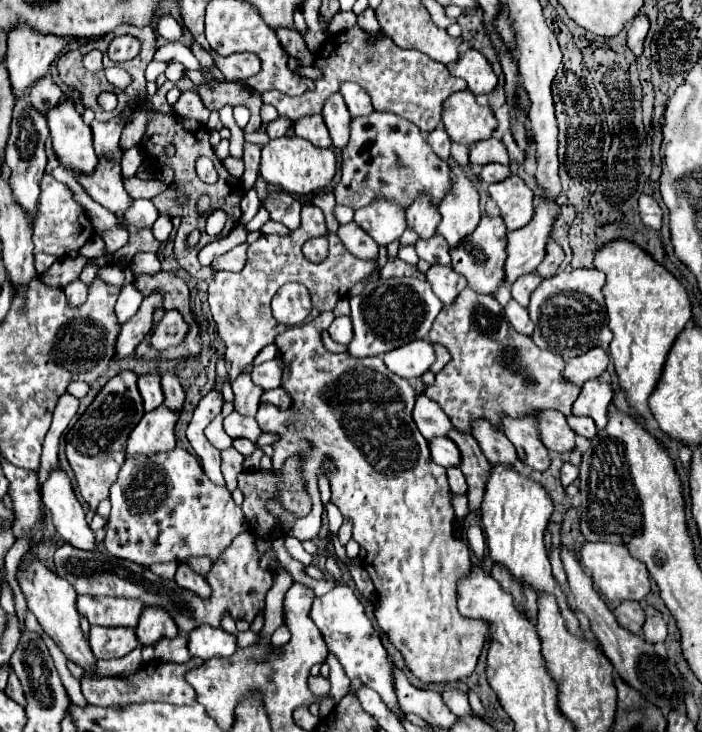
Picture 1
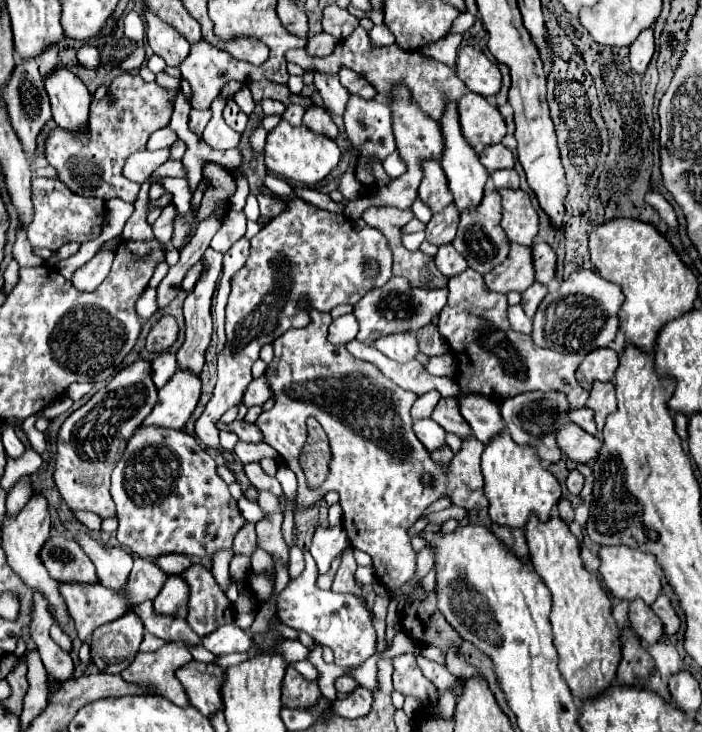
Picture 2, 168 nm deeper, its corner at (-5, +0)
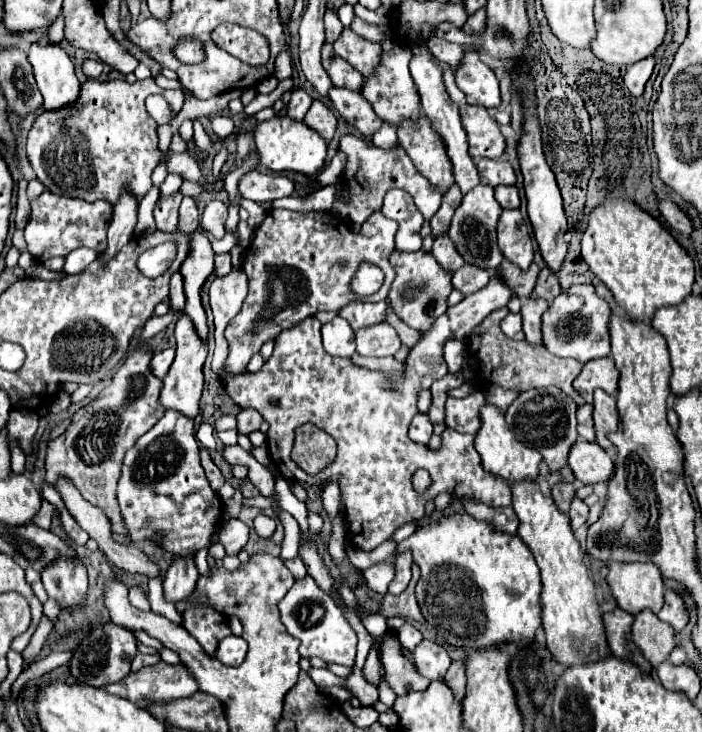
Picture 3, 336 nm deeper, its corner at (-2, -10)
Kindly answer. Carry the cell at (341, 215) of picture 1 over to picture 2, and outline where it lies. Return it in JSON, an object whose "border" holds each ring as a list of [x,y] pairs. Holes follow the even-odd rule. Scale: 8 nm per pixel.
{"border":[[[293,187],[293,193],[303,199],[305,203],[311,203],[315,207],[321,207],[321,209],[329,209],[333,213],[343,213],[343,203],[335,203],[329,199],[329,195],[323,195],[319,191],[313,191],[313,189],[307,189],[307,187]]]}

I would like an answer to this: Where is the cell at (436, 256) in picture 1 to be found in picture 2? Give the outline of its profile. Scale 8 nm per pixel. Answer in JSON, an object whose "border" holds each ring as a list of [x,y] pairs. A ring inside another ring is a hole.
{"border":[[[449,203],[441,211],[433,213],[431,221],[427,223],[427,229],[425,229],[427,241],[435,243],[435,245],[451,243],[455,237],[457,225],[459,225],[459,211],[457,211],[455,203]]]}

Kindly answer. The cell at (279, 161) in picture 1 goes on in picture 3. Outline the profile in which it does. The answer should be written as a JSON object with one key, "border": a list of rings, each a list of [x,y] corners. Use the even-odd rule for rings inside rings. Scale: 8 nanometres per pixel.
{"border":[[[272,117],[270,121],[258,123],[254,131],[254,141],[260,153],[262,167],[274,173],[292,171],[292,173],[300,173],[306,177],[314,177],[326,163],[326,153],[328,153],[326,141],[308,125],[294,121],[290,117],[284,117],[284,119]]]}

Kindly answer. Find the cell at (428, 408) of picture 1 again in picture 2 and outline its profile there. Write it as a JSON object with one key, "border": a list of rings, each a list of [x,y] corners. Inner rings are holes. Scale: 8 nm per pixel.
{"border":[[[427,391],[425,395],[417,397],[417,401],[413,403],[413,409],[411,409],[411,417],[413,419],[427,419],[427,417],[431,417],[431,413],[433,413],[433,409],[435,409],[439,399],[441,399],[439,391]]]}

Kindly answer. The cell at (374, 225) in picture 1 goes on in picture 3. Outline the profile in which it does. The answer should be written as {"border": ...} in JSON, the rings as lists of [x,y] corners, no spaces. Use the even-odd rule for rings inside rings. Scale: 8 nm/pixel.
{"border":[[[396,45],[392,51],[386,51],[382,55],[382,61],[376,69],[376,73],[372,77],[368,77],[364,81],[364,87],[362,87],[362,95],[368,99],[368,103],[374,107],[376,115],[398,127],[404,119],[412,119],[416,121],[420,117],[420,99],[418,99],[418,89],[414,87],[414,81],[410,77],[410,71],[408,71],[408,65],[410,65],[410,47],[404,47],[404,45]]]}

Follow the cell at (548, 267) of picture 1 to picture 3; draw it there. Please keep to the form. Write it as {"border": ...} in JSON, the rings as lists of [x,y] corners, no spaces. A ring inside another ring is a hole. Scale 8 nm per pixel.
{"border":[[[502,261],[502,265],[496,269],[498,275],[502,277],[502,281],[518,293],[520,299],[530,299],[534,287],[536,287],[536,279],[538,279],[538,273],[540,273],[540,267],[536,263],[530,265],[530,269],[526,271],[518,271],[518,267],[514,267],[514,263],[510,261]]]}

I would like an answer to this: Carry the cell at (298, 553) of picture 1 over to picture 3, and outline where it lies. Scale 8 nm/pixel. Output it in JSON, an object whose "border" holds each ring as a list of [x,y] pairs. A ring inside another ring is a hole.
{"border":[[[310,575],[296,581],[292,589],[286,593],[286,597],[278,603],[280,617],[286,627],[286,631],[300,641],[300,655],[302,657],[320,657],[326,663],[340,663],[346,667],[354,665],[356,659],[356,631],[350,627],[350,623],[344,619],[340,609],[334,605],[328,593],[324,593]]]}

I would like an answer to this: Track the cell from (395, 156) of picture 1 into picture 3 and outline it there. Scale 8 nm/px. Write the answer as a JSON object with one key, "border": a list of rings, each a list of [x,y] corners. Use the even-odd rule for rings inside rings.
{"border":[[[332,87],[330,101],[332,101],[334,109],[338,111],[338,115],[350,127],[358,129],[358,133],[364,139],[372,139],[372,135],[382,127],[382,119],[374,113],[372,105],[360,93],[354,93],[350,89]]]}

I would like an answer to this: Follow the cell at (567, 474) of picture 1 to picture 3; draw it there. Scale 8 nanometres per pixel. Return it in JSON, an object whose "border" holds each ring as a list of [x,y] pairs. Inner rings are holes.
{"border":[[[574,495],[574,497],[572,497],[568,517],[570,517],[572,529],[578,529],[578,527],[580,527],[580,525],[584,525],[584,523],[586,523],[586,519],[588,519],[588,505],[586,505],[578,495]]]}

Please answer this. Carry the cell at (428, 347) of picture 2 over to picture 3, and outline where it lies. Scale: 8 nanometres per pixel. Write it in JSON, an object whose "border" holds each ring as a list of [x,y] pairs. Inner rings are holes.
{"border":[[[388,309],[388,323],[396,329],[396,333],[400,335],[400,339],[402,339],[402,343],[408,347],[408,349],[412,349],[420,339],[422,339],[422,333],[418,333],[418,331],[414,331],[412,327],[408,327],[406,323],[402,323],[390,309]]]}

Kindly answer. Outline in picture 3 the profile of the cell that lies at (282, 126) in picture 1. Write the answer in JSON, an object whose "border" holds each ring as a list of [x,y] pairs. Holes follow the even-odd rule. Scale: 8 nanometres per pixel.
{"border":[[[296,87],[292,91],[292,99],[290,99],[290,105],[288,105],[288,117],[302,121],[306,111],[310,109],[310,105],[312,105],[312,99],[308,97],[308,93]]]}

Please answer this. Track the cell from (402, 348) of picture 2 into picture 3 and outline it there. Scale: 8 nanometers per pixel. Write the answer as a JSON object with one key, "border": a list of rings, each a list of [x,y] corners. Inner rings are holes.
{"border":[[[380,323],[356,331],[356,345],[356,351],[364,357],[394,357],[402,341],[388,323]]]}

